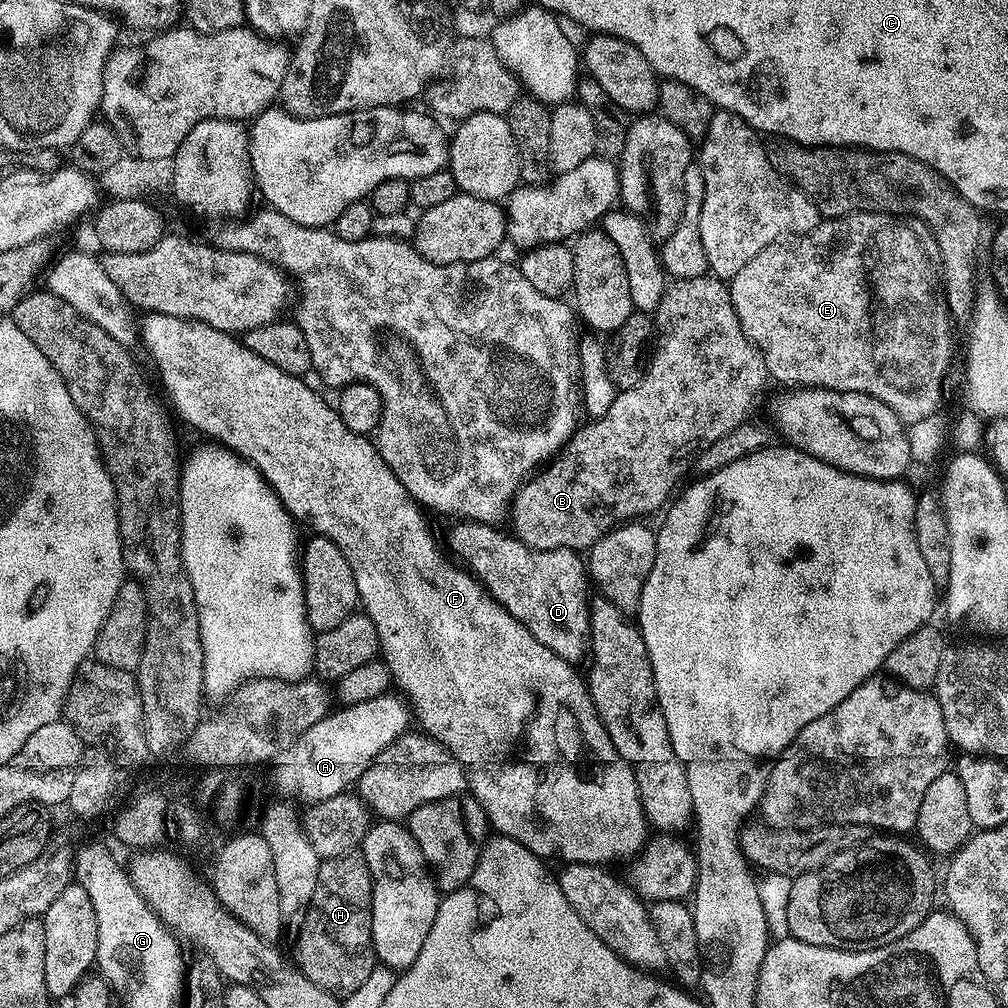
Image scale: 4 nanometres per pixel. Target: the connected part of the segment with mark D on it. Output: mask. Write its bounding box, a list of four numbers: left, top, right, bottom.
[451,522,590,665]

